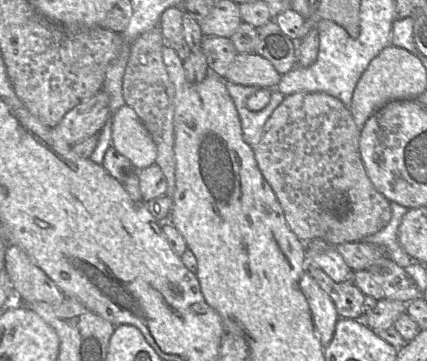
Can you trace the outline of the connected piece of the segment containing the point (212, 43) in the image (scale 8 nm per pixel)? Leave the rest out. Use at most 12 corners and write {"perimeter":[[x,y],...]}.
{"perimeter":[[204,37],[210,71],[226,80],[238,54],[229,38]]}

